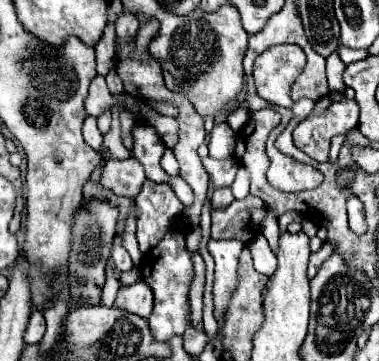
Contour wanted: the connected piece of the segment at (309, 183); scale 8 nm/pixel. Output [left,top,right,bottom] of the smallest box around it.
[266,109,324,193]

